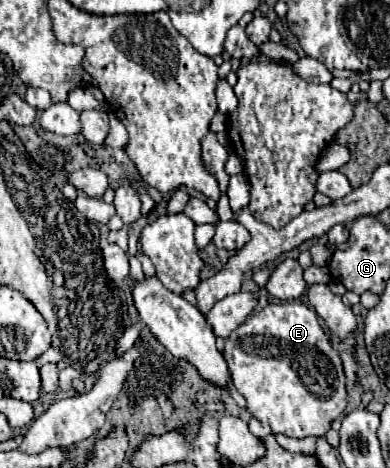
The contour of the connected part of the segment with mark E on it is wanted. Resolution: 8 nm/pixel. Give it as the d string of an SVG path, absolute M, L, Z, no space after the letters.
M301 301L271 303L263 311L253 313L243 325L239 325L231 337L225 339L223 357L229 365L235 389L247 399L249 413L261 423L271 425L273 433L287 437L323 437L331 423L345 411L347 391L345 374L339 353L331 347L317 313Z

